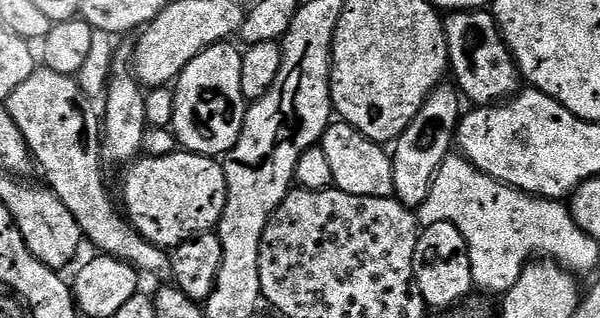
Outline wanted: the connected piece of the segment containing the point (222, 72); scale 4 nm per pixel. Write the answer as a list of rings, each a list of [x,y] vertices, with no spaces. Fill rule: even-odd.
[[[224,41],[207,47],[200,55],[193,57],[193,61],[189,61],[189,65],[185,65],[185,69],[173,84],[175,108],[173,109],[171,127],[175,132],[178,146],[182,150],[191,151],[195,155],[223,157],[233,149],[233,145],[237,145],[237,141],[241,137],[249,103],[241,93],[241,61],[243,56],[240,48],[235,48],[233,44],[234,42]]]

